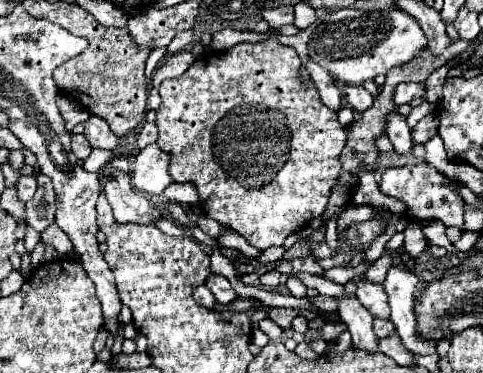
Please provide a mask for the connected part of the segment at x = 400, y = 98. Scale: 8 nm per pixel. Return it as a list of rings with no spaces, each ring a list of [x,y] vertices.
[[[409,82],[409,84],[399,84],[395,88],[395,94],[393,94],[393,102],[397,106],[401,104],[409,104],[413,98],[421,98],[425,94],[425,84],[415,84],[415,82]]]

